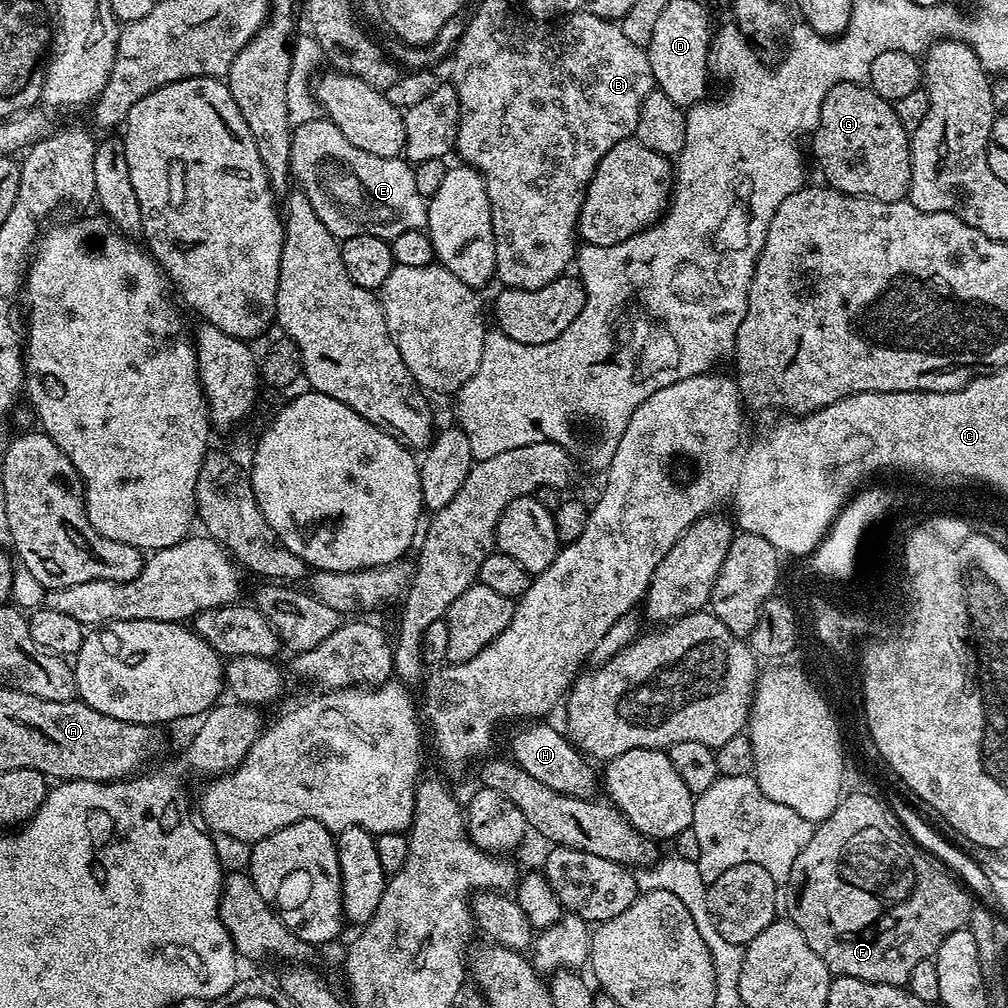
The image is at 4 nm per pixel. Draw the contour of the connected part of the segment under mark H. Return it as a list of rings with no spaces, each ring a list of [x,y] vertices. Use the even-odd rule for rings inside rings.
[[[534,722],[515,732],[510,742],[510,756],[520,768],[543,782],[551,789],[558,790],[570,797],[591,799],[598,788],[598,776],[594,774],[589,761],[575,748],[570,740],[548,722]],[[588,763],[588,764],[587,764]]]

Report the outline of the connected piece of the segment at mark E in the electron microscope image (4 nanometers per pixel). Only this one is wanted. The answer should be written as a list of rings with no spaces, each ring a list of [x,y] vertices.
[[[313,118],[296,126],[289,162],[295,183],[300,183],[299,191],[310,198],[322,226],[338,238],[374,234],[390,242],[411,228],[428,227],[426,197],[418,194],[418,186],[414,186],[413,165],[404,158],[378,158],[358,150],[332,120]]]

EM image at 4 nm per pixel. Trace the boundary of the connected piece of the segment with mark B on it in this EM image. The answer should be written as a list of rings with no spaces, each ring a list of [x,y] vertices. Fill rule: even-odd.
[[[500,4],[482,5],[473,14],[472,20],[470,16],[465,23],[462,38],[450,60],[450,65],[452,64],[450,83],[460,99],[460,125],[454,152],[464,159],[461,161],[467,167],[475,168],[484,177],[486,194],[490,198],[490,214],[494,230],[495,279],[501,280],[504,288],[541,288],[569,271],[568,263],[571,260],[573,263],[578,256],[578,225],[588,184],[594,178],[600,159],[614,146],[618,146],[618,142],[635,137],[642,102],[656,88],[656,79],[652,73],[647,51],[641,45],[634,43],[617,21],[596,16],[587,10],[575,11],[555,22],[524,16],[519,16],[518,13],[511,12]]]

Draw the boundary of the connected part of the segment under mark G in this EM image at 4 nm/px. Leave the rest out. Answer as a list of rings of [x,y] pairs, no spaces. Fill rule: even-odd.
[[[838,81],[824,99],[820,125],[812,138],[812,150],[829,189],[882,202],[898,202],[907,197],[912,181],[909,129],[900,121],[895,107],[867,83]]]

